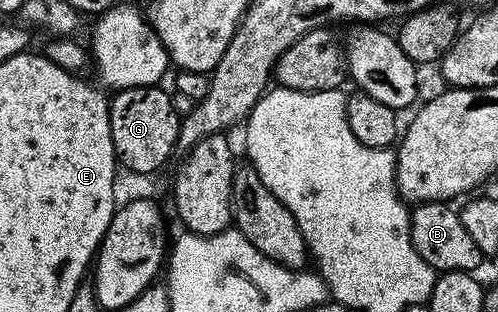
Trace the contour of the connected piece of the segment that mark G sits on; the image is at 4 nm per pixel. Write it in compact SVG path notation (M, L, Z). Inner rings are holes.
M163 86L121 88L110 97L109 130L115 159L131 172L155 172L176 151L181 117L174 110L172 93Z

